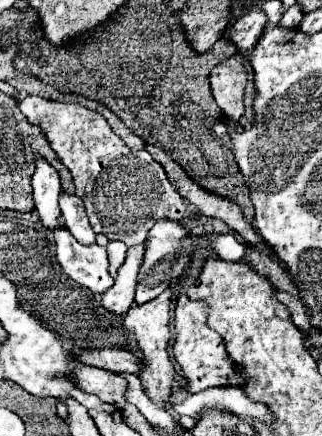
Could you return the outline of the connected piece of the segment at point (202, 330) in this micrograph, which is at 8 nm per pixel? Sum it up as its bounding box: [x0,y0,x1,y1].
[174,295,244,393]

